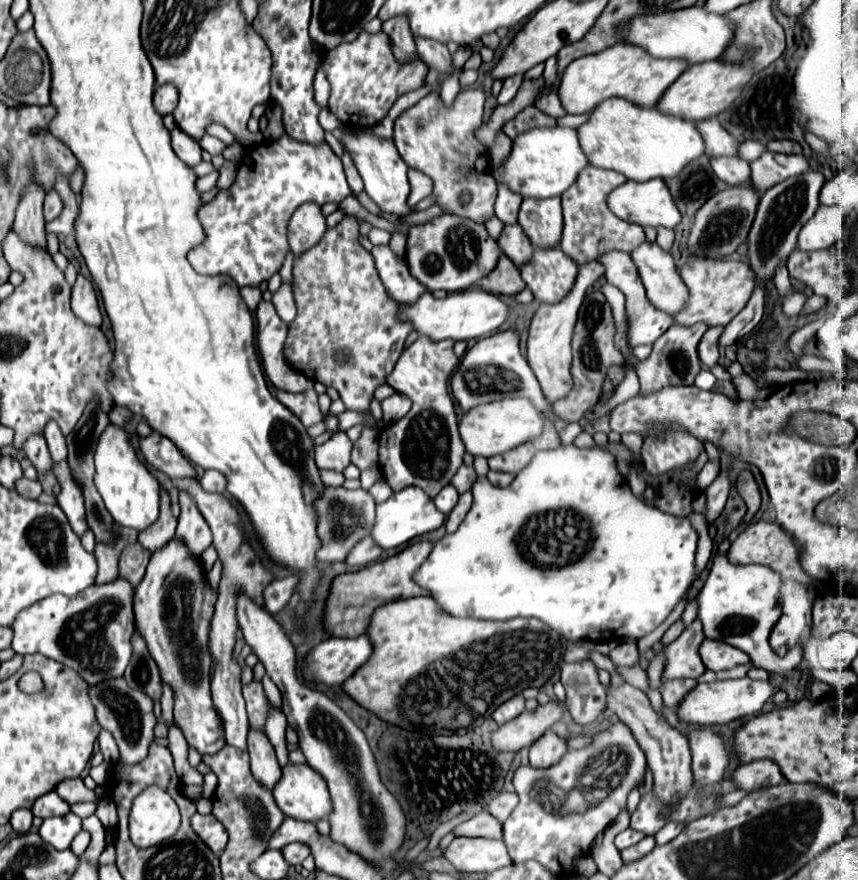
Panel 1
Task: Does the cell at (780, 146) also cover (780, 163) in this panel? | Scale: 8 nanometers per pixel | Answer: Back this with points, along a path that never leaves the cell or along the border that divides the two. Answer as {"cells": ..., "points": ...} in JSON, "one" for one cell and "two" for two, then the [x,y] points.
{"cells":"two","points":[[767,151],[788,155],[802,155],[804,153]]}

